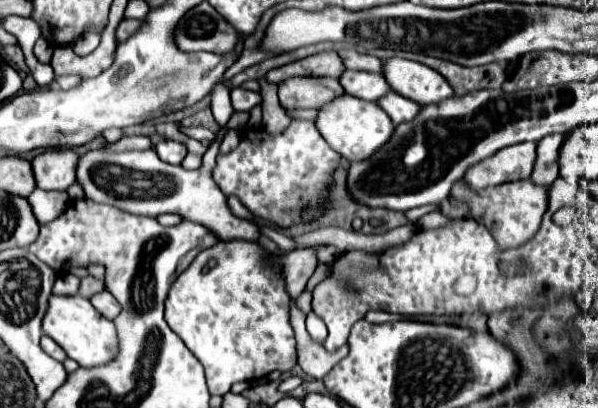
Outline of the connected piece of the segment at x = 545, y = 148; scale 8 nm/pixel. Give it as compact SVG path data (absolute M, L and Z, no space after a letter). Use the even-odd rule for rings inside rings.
M550 135L538 141L536 145L536 163L530 175L532 183L540 183L542 187L550 185L558 177L558 149L564 141L564 135Z

